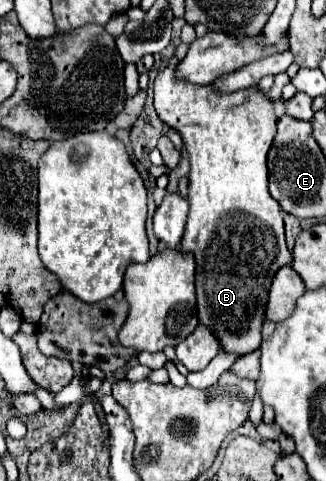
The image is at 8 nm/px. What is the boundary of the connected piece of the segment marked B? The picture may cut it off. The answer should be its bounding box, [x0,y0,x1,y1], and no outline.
[154,58,292,356]

